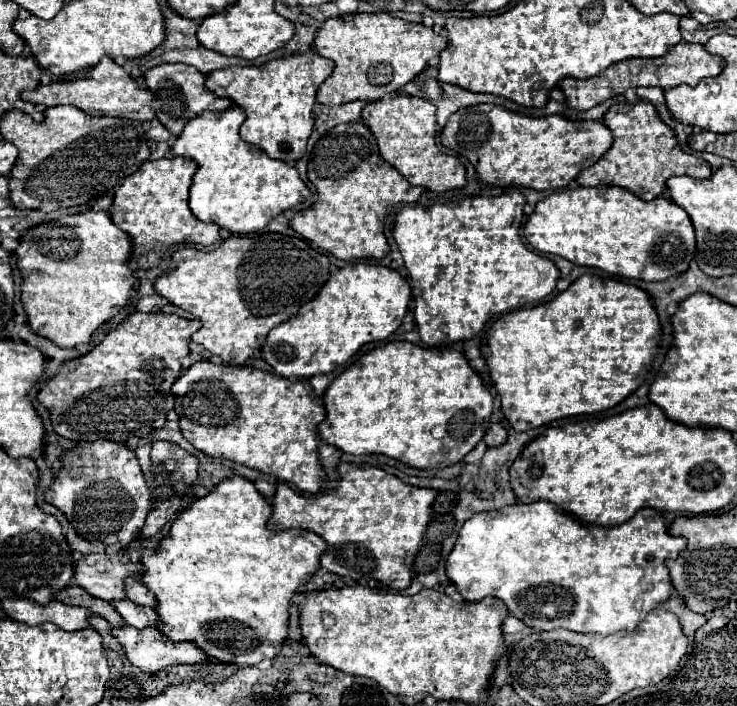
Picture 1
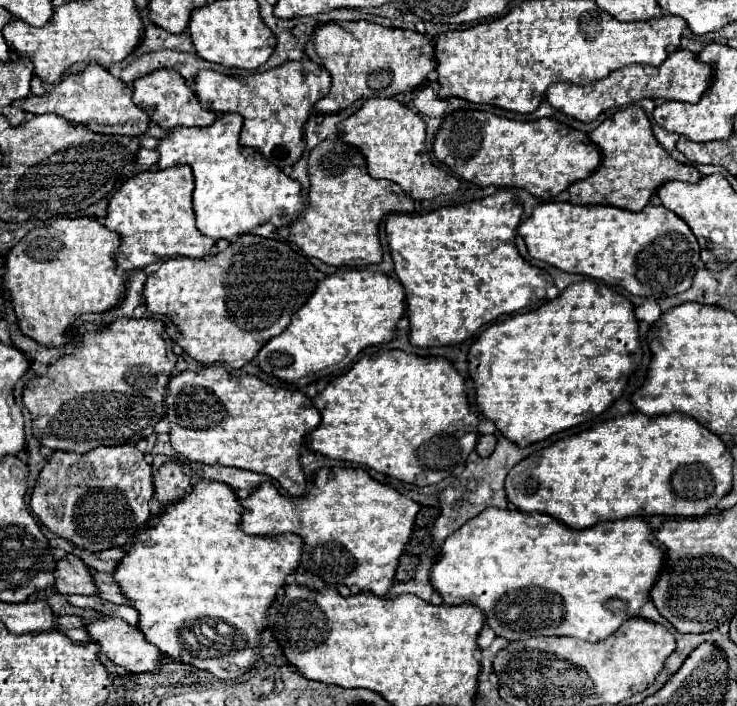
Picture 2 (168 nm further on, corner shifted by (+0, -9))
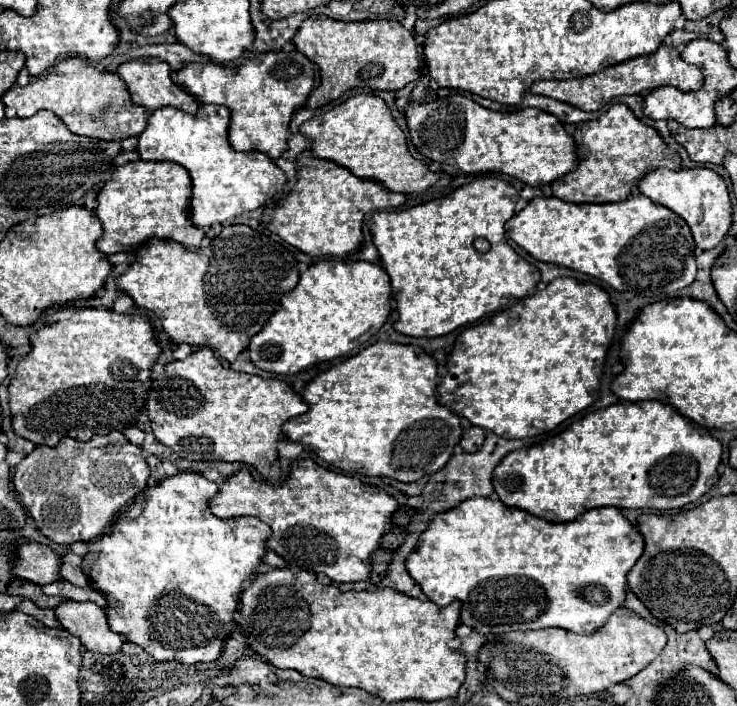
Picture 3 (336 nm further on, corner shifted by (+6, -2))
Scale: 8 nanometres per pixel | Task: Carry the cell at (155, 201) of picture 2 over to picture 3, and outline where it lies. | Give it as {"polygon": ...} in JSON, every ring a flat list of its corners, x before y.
{"polygon":[[139,159,117,167,97,197,95,215,101,219,105,231,97,249,105,255,119,251,127,253,129,249,143,247,143,243,151,239,177,241,189,249,201,247,205,233,189,219,189,195,189,173,181,165]]}

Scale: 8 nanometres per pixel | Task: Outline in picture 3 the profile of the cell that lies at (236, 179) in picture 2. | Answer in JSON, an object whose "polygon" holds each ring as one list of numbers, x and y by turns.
{"polygon":[[203,105,195,115,173,107,151,113,149,125,139,135,137,151,143,161,173,161,183,165,193,179,191,221,205,229,213,223,227,225,233,217,267,205,285,187,285,173,261,151,235,151,227,141,231,113,225,105]]}

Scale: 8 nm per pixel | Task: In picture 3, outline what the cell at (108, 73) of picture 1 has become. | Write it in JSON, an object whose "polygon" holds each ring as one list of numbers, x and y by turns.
{"polygon":[[67,57,59,61,45,77,29,83,27,87,13,85,3,103,13,107,19,117,29,117,41,109,49,109,69,127,69,131,95,139,125,139,141,135,147,127,147,111,141,105,133,105,123,79,117,73,99,71,81,57]]}

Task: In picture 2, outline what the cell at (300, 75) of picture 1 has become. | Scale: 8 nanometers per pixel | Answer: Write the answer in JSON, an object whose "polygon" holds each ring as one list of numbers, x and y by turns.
{"polygon":[[309,58,285,62,277,68,251,74,247,78,225,76,213,70,201,70,195,76,195,96,205,110,237,112,243,116,239,144,263,154,271,164,285,170,303,154,303,122,307,122,317,100,329,94,331,74]]}

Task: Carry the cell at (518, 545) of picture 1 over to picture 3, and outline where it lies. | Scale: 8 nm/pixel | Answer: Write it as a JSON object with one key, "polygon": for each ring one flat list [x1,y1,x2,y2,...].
{"polygon":[[473,497,437,515,429,523,407,559,407,571,435,605,445,607,453,599,459,599,463,603,461,623,477,633,497,635,507,631,561,627,573,633,591,635,625,603,629,587,627,573,641,557,643,547,645,541,637,527,615,507,591,509,569,523,549,523,517,507,505,507,497,499]]}

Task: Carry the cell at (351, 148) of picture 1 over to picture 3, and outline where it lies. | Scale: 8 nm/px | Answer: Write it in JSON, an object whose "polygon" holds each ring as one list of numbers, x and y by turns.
{"polygon":[[305,149,297,157,297,183,291,193,273,211,267,207,263,211,261,223,265,229,277,233,289,245,309,253,311,257,345,257,357,251,363,243,361,223,369,211,399,207,403,197,399,193,387,191,381,183,355,177,349,169,325,161]]}

